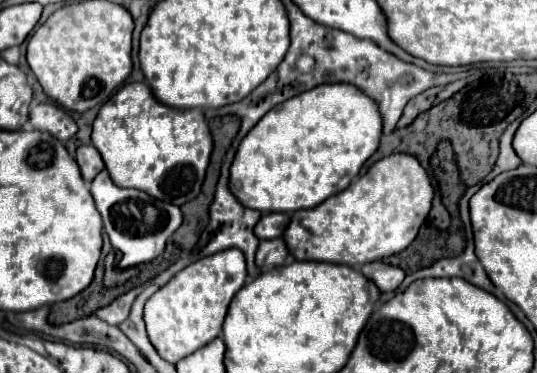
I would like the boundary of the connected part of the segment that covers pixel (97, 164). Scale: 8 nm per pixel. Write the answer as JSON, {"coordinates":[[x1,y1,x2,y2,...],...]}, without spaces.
{"coordinates":[[80,145,76,149,76,163,80,165,86,183,90,183,104,169,104,161,94,145]]}

